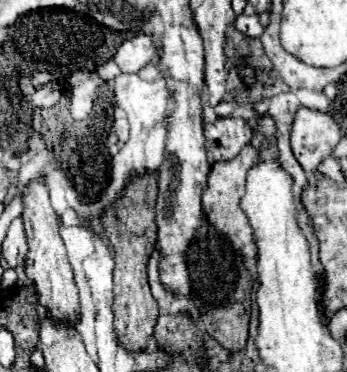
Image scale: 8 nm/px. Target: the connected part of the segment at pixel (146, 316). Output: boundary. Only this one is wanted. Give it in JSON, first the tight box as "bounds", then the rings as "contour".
{"bounds":[102,175,158,353],"contour":[[[156,175],[136,177],[128,191],[122,193],[122,199],[116,201],[104,215],[102,231],[110,239],[110,245],[116,253],[116,269],[114,269],[114,331],[116,341],[124,345],[128,353],[148,351],[152,347],[152,333],[158,317],[158,303],[154,301],[146,277],[146,263],[150,253],[156,247],[156,221],[154,221],[154,205],[156,205]]]}

